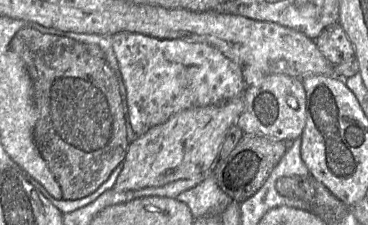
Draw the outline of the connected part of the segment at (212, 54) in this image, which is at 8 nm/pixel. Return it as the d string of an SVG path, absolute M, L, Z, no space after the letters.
M133 32L111 36L124 79L131 127L138 136L180 111L215 105L243 95L242 65L217 48L181 39L158 39Z

